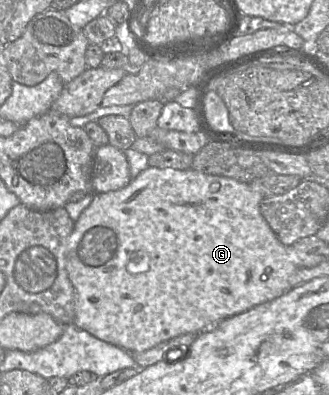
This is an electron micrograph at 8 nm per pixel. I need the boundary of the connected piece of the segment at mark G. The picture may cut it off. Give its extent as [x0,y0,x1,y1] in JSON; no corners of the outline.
[66,166,298,352]

